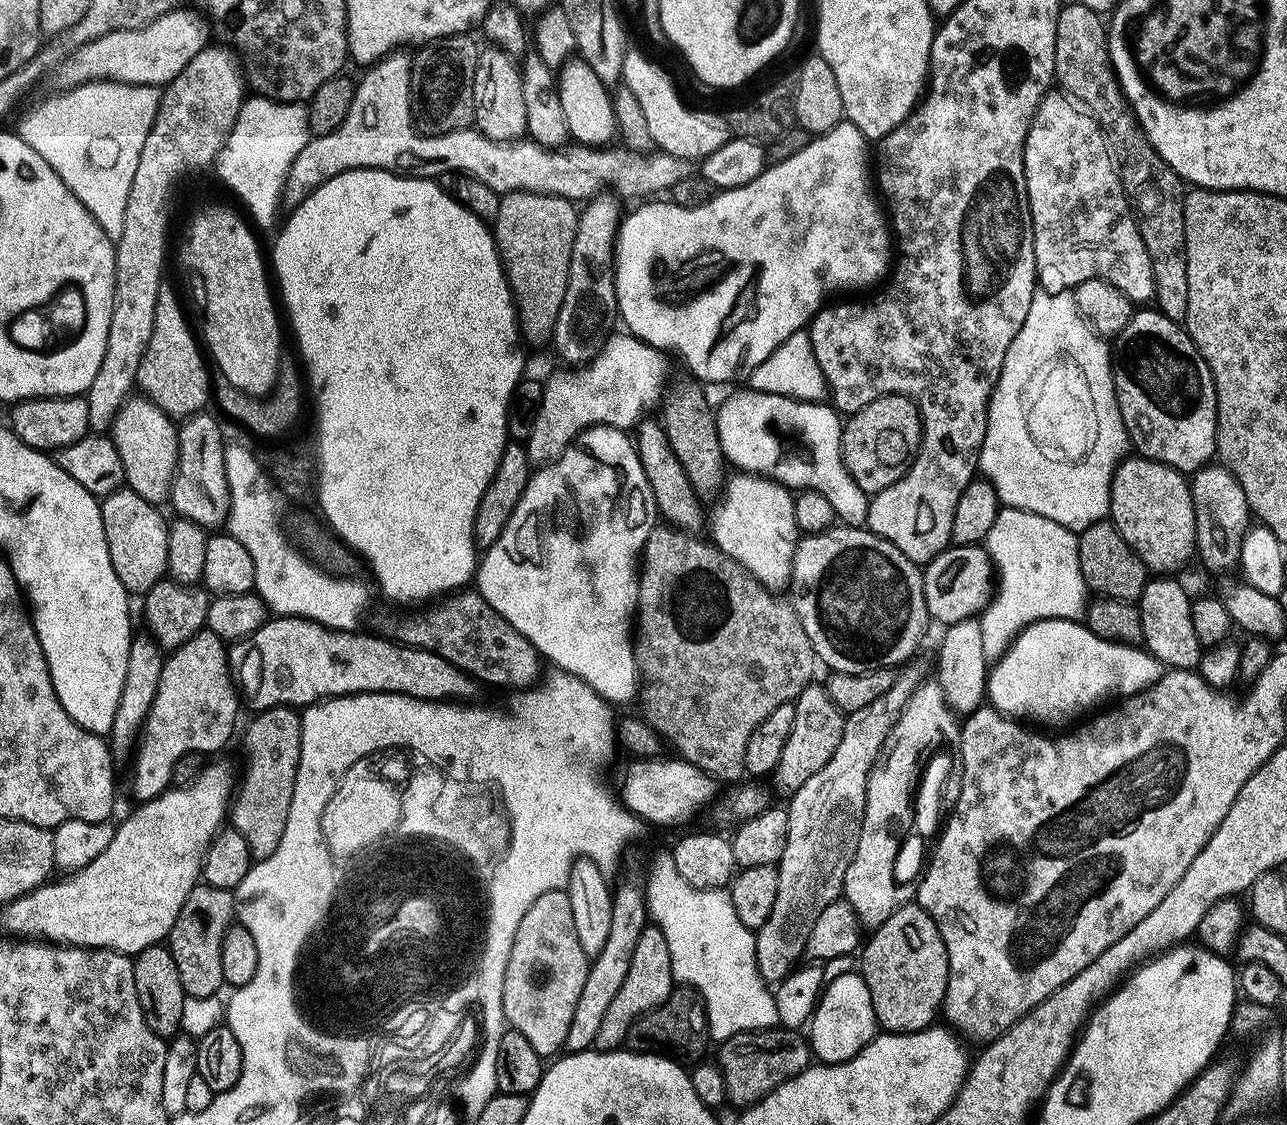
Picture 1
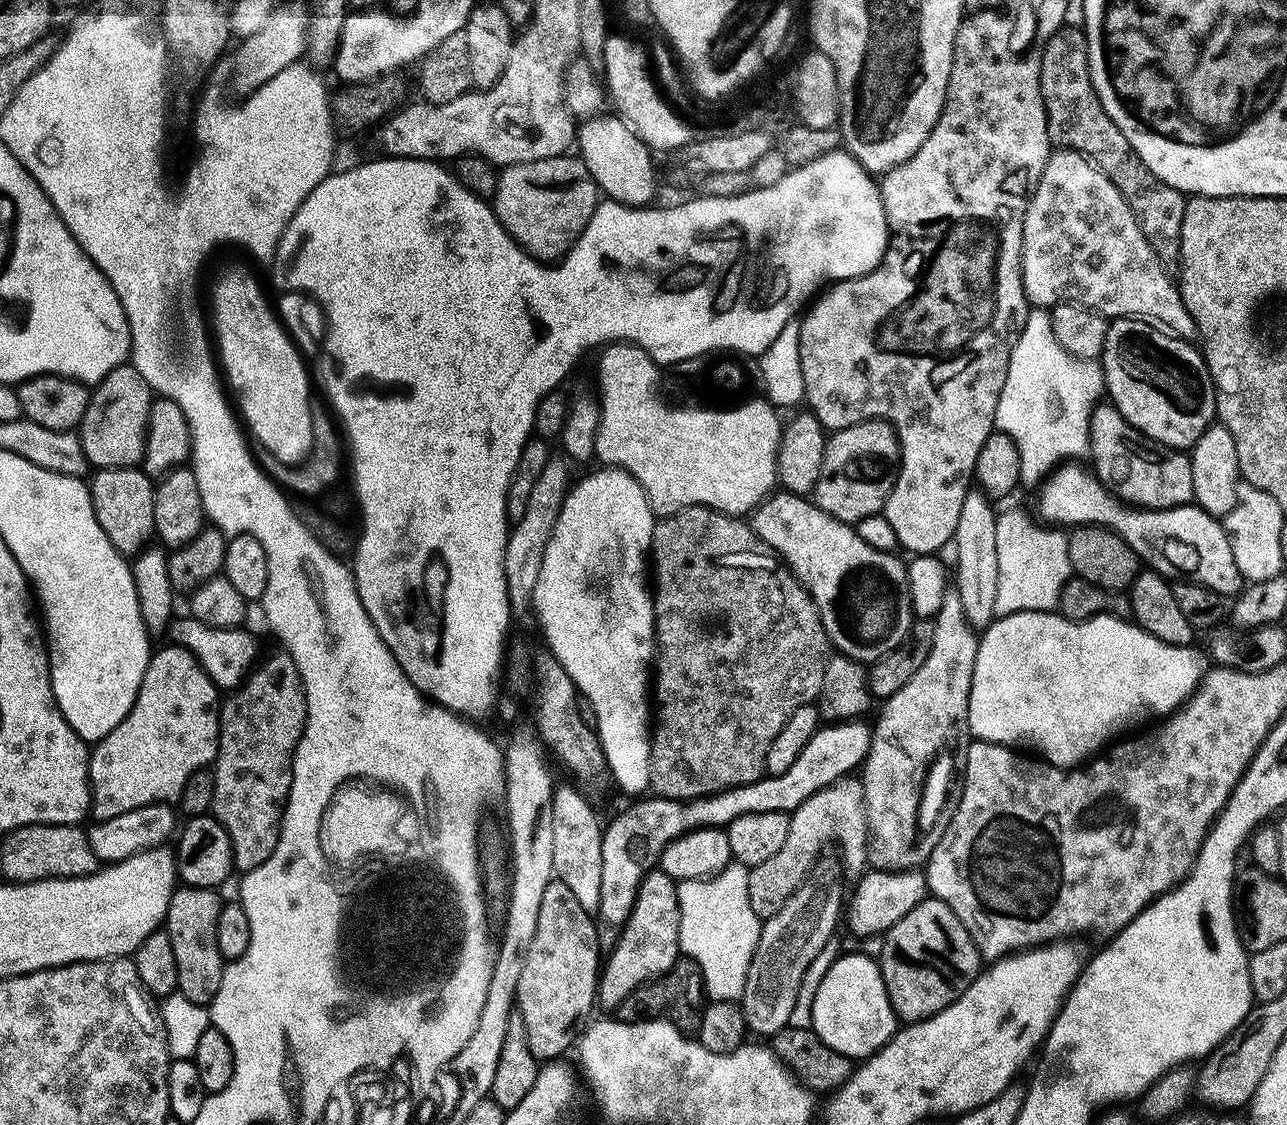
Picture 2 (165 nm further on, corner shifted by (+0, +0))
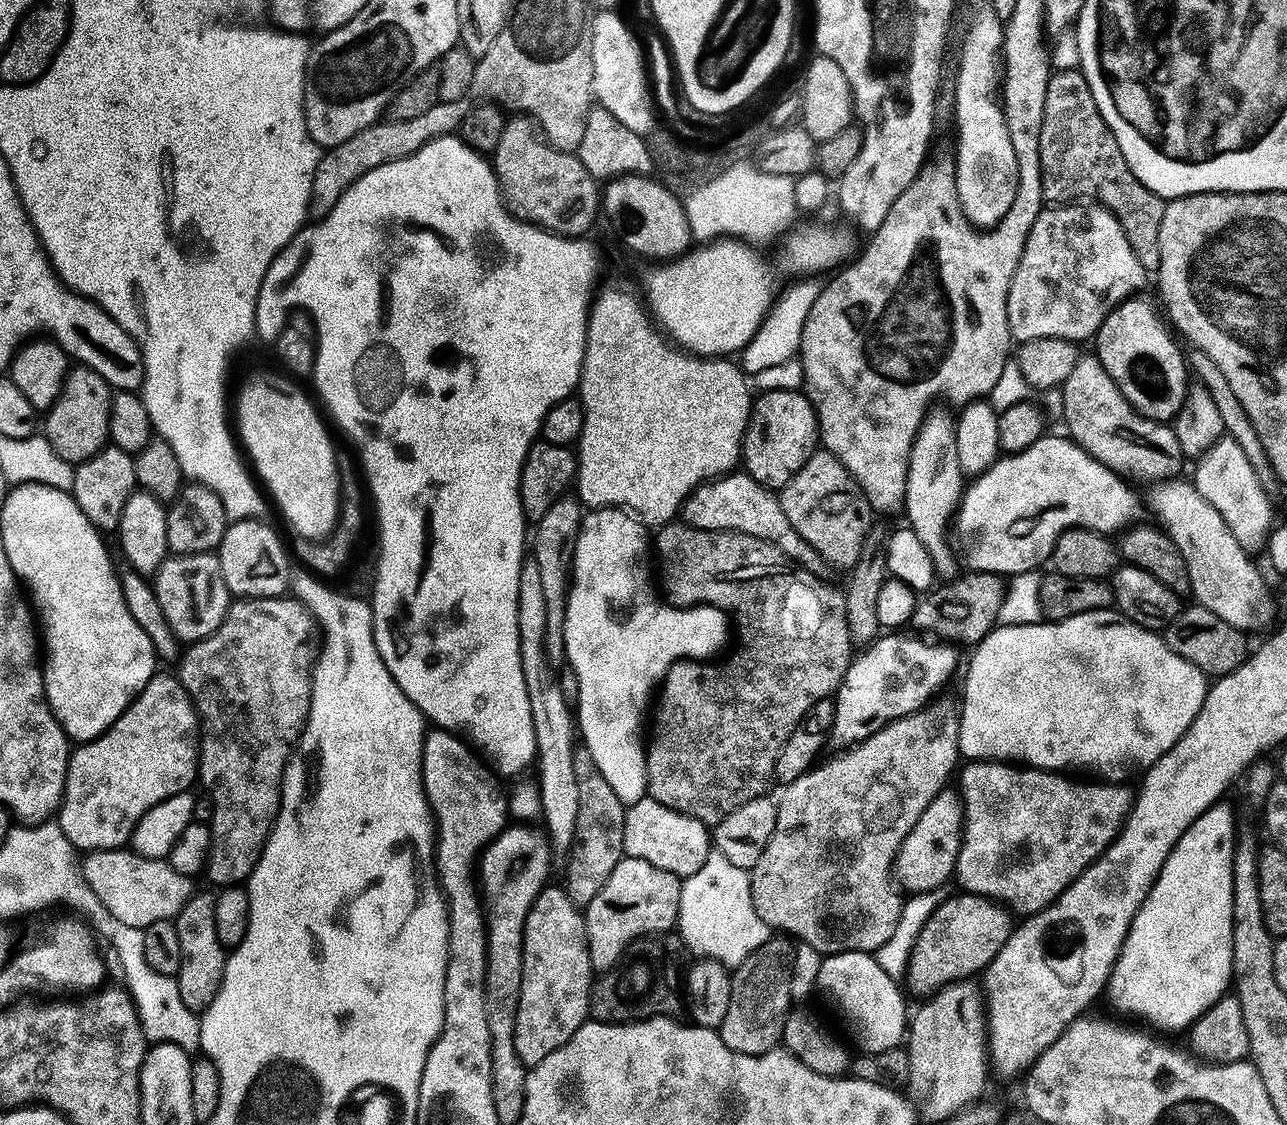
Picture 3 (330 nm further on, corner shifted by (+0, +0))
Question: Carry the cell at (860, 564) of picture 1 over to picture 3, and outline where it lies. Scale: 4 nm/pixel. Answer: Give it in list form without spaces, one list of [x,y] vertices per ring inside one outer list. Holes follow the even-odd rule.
[[[733,470],[715,477],[711,482],[698,485],[684,499],[682,520],[691,528],[750,534],[780,548],[786,556],[792,557],[810,572],[820,574],[823,573],[822,570],[825,571],[824,559],[800,537],[794,526],[790,526],[790,518],[786,518],[786,510],[782,510],[779,495],[773,489],[763,488],[761,484],[754,482],[754,478],[750,478],[743,470]]]

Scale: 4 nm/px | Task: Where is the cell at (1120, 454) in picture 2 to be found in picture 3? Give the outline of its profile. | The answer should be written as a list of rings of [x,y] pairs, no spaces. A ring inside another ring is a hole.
[[[1095,354],[1081,355],[1080,361],[1070,370],[1070,378],[1062,385],[1060,392],[1062,417],[1068,423],[1067,435],[1075,440],[1082,450],[1086,450],[1095,460],[1105,464],[1110,471],[1123,474],[1136,480],[1156,480],[1152,482],[1167,482],[1181,475],[1180,467],[1186,464],[1182,454],[1182,446],[1178,446],[1178,438],[1174,434],[1171,423],[1163,420],[1146,418],[1118,390],[1114,378],[1106,374],[1102,362]]]

